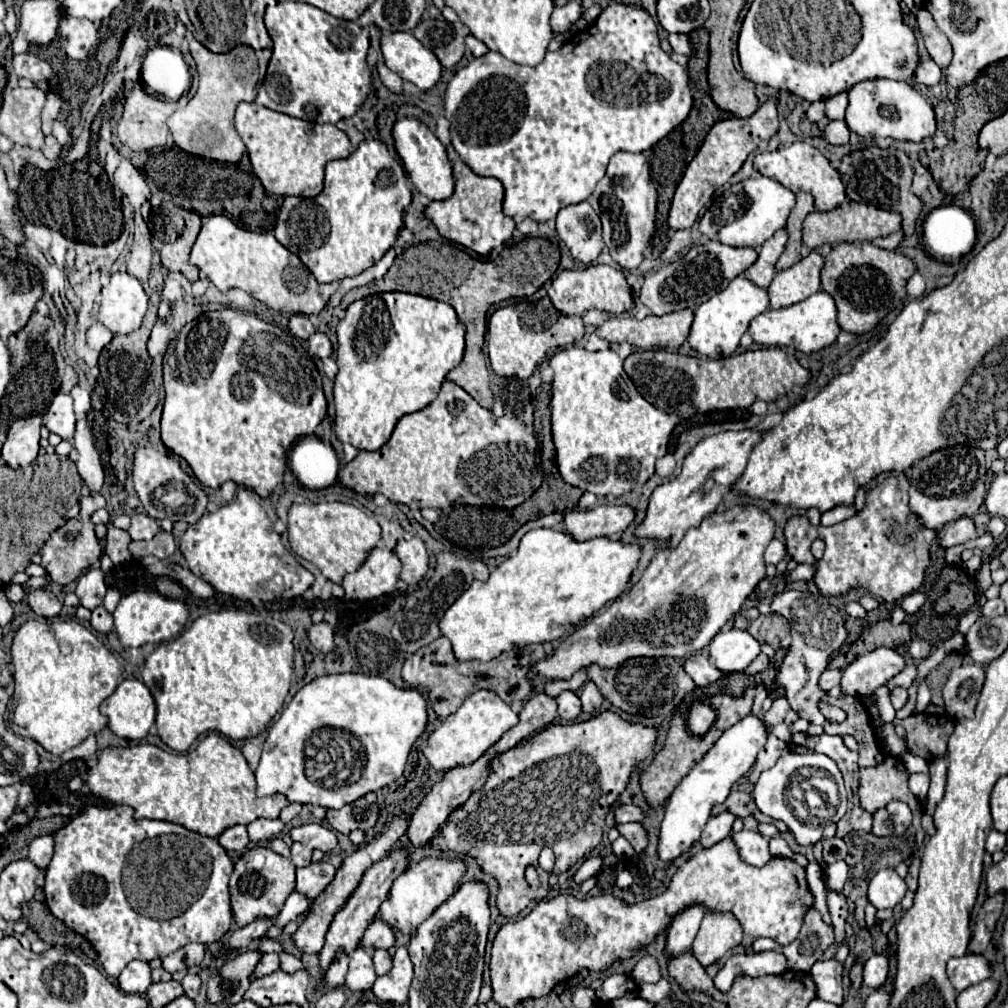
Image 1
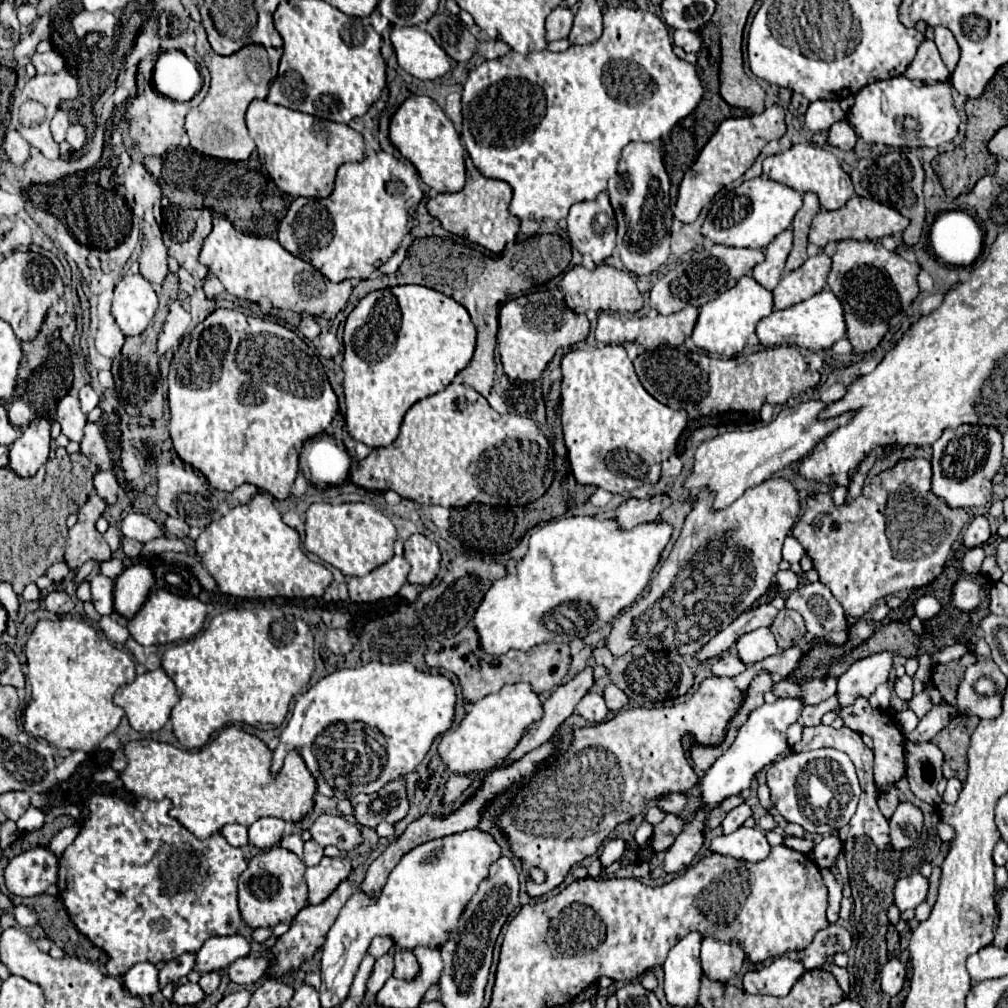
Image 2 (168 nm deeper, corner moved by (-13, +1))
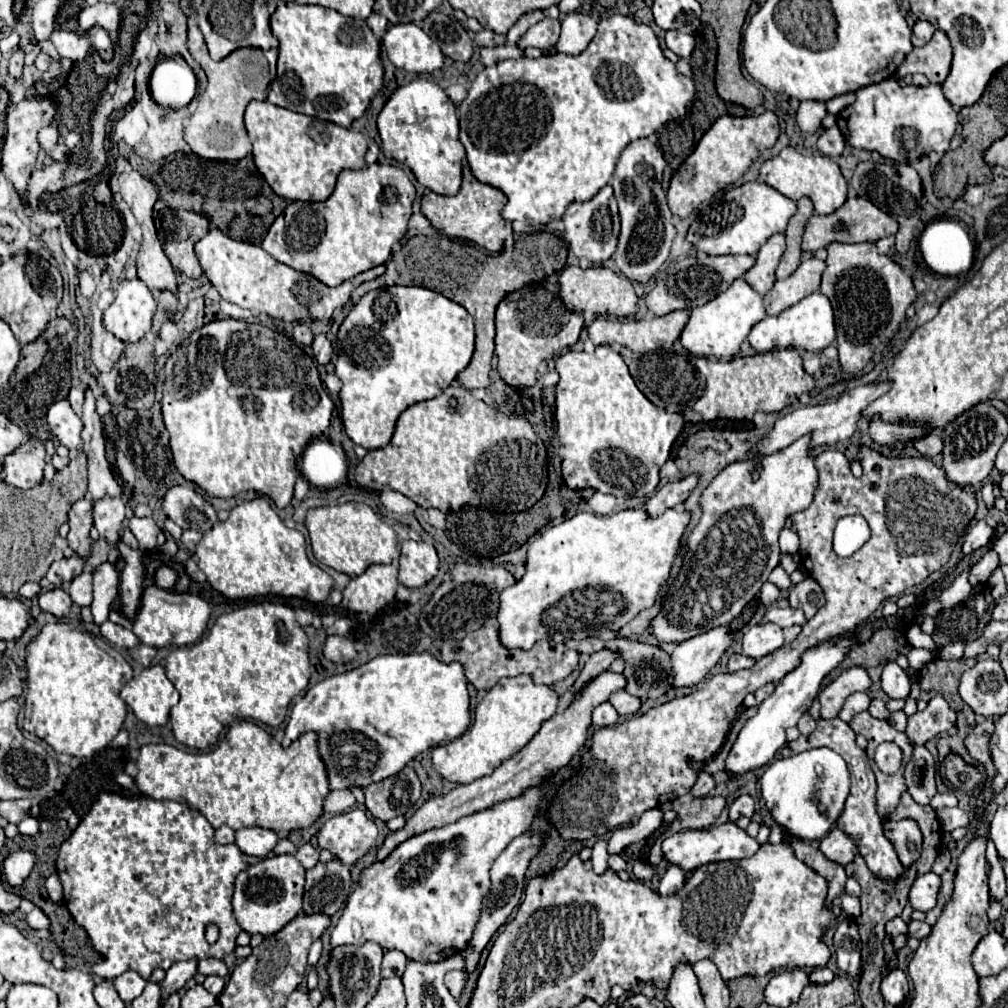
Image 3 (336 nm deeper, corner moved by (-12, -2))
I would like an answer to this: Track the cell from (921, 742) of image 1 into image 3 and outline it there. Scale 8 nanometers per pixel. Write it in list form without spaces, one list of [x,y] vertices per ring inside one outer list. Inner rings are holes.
[[[986,721],[980,727],[976,727],[972,735],[966,739],[966,747],[968,747],[968,753],[986,767],[986,771],[996,773],[996,767],[992,765],[992,757],[988,753],[988,737],[992,737],[992,729],[994,729],[992,721]]]

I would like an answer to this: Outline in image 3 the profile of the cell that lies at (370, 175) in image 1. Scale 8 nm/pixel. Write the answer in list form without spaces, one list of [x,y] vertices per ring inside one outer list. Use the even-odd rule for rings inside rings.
[[[374,163],[360,171],[342,171],[338,175],[338,183],[334,193],[320,205],[320,209],[314,209],[308,203],[294,201],[290,203],[270,225],[262,249],[270,253],[276,261],[308,273],[322,281],[328,287],[338,287],[342,281],[352,279],[354,275],[368,271],[376,265],[382,265],[392,255],[392,245],[401,240],[407,232],[407,224],[411,216],[410,205],[413,204],[414,185],[408,179],[408,173],[398,165],[388,163]]]

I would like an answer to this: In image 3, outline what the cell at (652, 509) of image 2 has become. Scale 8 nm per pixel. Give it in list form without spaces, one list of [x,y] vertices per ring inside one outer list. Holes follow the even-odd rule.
[[[692,473],[680,481],[674,481],[674,483],[666,483],[664,487],[660,487],[652,499],[646,501],[644,509],[648,511],[650,517],[658,517],[660,513],[664,513],[666,509],[672,509],[672,507],[678,507],[682,505],[688,495],[694,491],[694,487],[698,485],[700,481],[700,475],[698,473]]]

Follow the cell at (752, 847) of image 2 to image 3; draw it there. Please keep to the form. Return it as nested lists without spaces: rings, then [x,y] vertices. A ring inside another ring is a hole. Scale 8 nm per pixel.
[[[732,821],[722,823],[722,825],[714,825],[710,829],[708,827],[704,827],[704,829],[680,829],[680,831],[672,833],[670,837],[666,837],[662,841],[664,859],[670,865],[680,865],[680,869],[684,869],[686,873],[698,869],[700,865],[714,863],[714,861],[752,857],[758,849],[760,849],[760,845],[756,843],[756,839],[748,837],[746,831],[740,829],[740,827],[736,827]]]

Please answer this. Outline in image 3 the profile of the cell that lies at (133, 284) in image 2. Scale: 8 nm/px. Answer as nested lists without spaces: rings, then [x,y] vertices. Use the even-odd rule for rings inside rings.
[[[124,279],[116,287],[114,303],[104,311],[104,327],[124,343],[140,341],[152,327],[156,301],[140,279]]]

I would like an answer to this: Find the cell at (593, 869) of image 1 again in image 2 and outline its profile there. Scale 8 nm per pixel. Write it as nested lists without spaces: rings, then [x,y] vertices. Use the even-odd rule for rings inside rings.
[[[611,840],[611,842],[603,848],[603,852],[601,852],[601,856],[599,856],[601,866],[605,868],[605,866],[611,866],[613,862],[617,862],[617,860],[623,856],[623,850],[625,850],[625,842],[623,842],[623,840]]]

